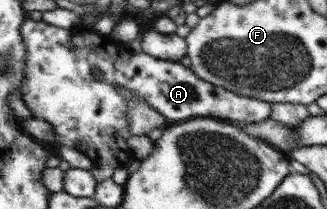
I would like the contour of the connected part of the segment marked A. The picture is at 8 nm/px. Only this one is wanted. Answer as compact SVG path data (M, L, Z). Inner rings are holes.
M25 17L21 23L20 35L25 46L23 68L25 77L19 89L23 103L33 118L46 121L48 141L57 148L74 149L91 161L91 169L88 172L96 183L110 179L116 169L123 168L126 162L132 159L131 149L125 145L130 133L125 119L128 107L122 96L122 90L129 90L132 95L146 101L146 104L162 115L166 121L183 122L183 119L189 117L215 117L228 121L259 123L269 117L269 102L210 85L197 78L190 68L184 67L179 61L159 60L142 52L131 53L124 46L125 43L110 39L107 35L97 35L92 27L59 29L43 21L32 21ZM91 67L97 67L99 80L93 78Z

